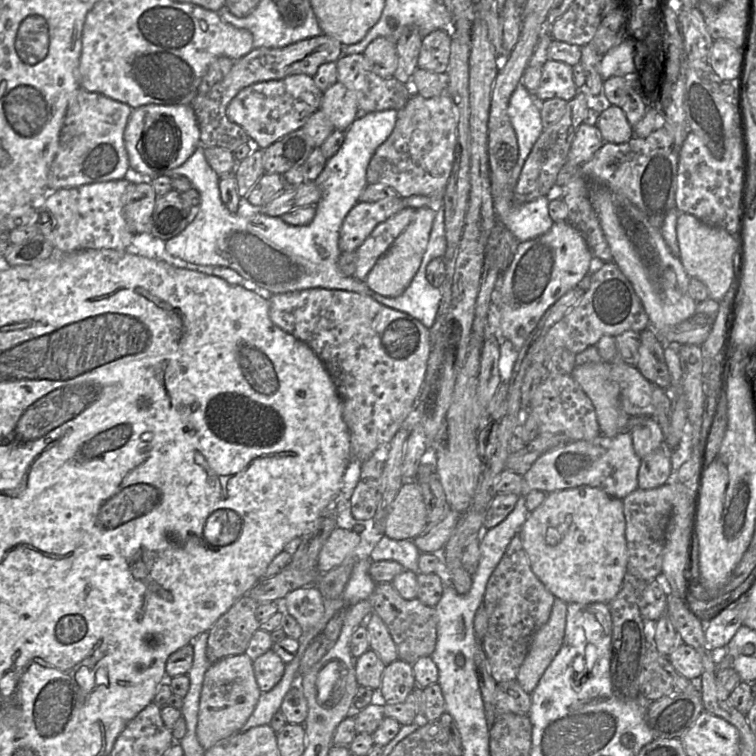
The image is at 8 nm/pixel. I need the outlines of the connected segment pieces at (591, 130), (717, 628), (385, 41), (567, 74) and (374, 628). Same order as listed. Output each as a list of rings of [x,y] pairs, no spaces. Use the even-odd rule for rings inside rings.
[[[582,123],[571,144],[567,160],[568,163],[570,165],[581,166],[590,160],[604,143],[597,126]]]
[[[742,595],[733,604],[712,618],[705,626],[707,645],[712,650],[721,650],[743,625],[747,612],[747,595]]]
[[[386,37],[376,38],[363,55],[374,74],[384,79],[393,77],[398,62],[396,42]]]
[[[548,59],[542,66],[540,83],[533,96],[538,101],[560,98],[568,102],[578,91],[573,80],[573,67]]]
[[[376,613],[367,615],[363,625],[368,631],[370,649],[378,655],[385,665],[399,659],[393,638],[379,615]]]

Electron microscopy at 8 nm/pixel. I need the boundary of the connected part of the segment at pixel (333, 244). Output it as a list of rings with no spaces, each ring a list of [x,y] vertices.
[[[384,110],[366,114],[362,118],[355,119],[345,131],[343,145],[338,152],[327,159],[321,174],[314,181],[321,191],[321,199],[315,205],[316,214],[312,222],[305,226],[291,226],[286,224],[280,217],[271,217],[258,211],[250,216],[244,217],[231,213],[221,201],[219,190],[219,175],[211,168],[204,154],[203,146],[199,146],[192,156],[181,166],[165,173],[173,177],[186,177],[200,194],[200,204],[197,214],[192,222],[177,236],[165,242],[166,252],[184,261],[197,265],[209,265],[212,267],[224,267],[235,270],[244,279],[254,282],[259,287],[266,289],[272,294],[296,292],[308,289],[343,290],[367,295],[380,304],[394,310],[404,312],[419,320],[425,327],[430,329],[435,322],[441,292],[432,286],[426,278],[426,267],[435,258],[443,258],[447,248],[445,236],[444,208],[439,208],[433,220],[432,229],[426,250],[423,254],[421,264],[410,285],[398,297],[385,297],[370,290],[364,281],[354,276],[345,276],[338,267],[338,259],[341,255],[339,250],[339,233],[342,223],[349,211],[359,202],[359,197],[368,185],[366,171],[369,162],[377,150],[393,132],[397,121],[396,110]]]

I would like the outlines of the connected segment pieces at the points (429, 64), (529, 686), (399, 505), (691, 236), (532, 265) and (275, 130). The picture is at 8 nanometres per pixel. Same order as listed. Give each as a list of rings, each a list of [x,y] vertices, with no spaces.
[[[435,30],[422,39],[418,67],[445,75],[450,59],[451,37],[444,30]]]
[[[556,598],[548,621],[534,634],[521,664],[517,681],[531,694],[546,668],[559,652],[566,627],[567,603]]]
[[[416,479],[406,480],[390,505],[384,534],[396,540],[413,540],[427,524],[426,507]]]
[[[687,213],[678,214],[676,231],[680,250],[679,258],[685,271],[690,278],[696,278],[705,284],[710,299],[720,302],[732,286],[737,247],[735,236]]]
[[[568,221],[554,222],[545,234],[520,242],[492,293],[489,325],[493,332],[520,350],[546,310],[583,279],[592,257],[583,235]]]
[[[304,74],[259,82],[234,97],[227,107],[227,117],[244,129],[256,148],[265,150],[284,136],[303,128],[309,117],[320,109],[322,94],[313,78]]]

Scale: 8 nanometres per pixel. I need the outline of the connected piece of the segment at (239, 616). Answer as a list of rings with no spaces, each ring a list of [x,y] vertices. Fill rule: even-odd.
[[[244,595],[214,623],[208,631],[206,648],[207,658],[212,664],[229,656],[246,653],[252,636],[260,628],[256,618],[256,609],[260,604],[249,595]]]

